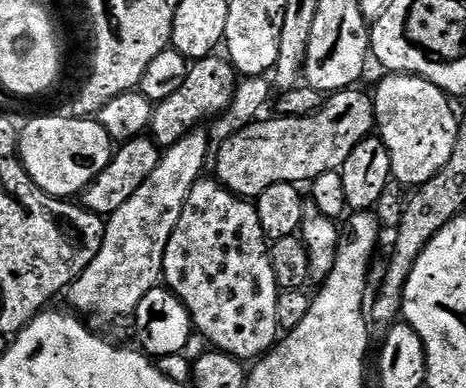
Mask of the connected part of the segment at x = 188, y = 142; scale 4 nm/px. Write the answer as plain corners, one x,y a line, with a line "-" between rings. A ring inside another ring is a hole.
197,128
192,133
182,136
178,144
167,147
161,153
158,168
150,172
148,179
107,219
104,228
102,248
98,248
98,256
78,276
67,291
66,298
72,301
71,309
84,314
109,314
112,318
120,318
123,314
135,315
138,304
146,292
150,292
155,286
161,285
164,272
164,253
166,244
170,244
170,236
178,224
178,216
182,216
182,208
186,204
186,196
190,196
190,188
200,181
205,173
204,165
210,162
210,150
208,154
208,134
204,128

